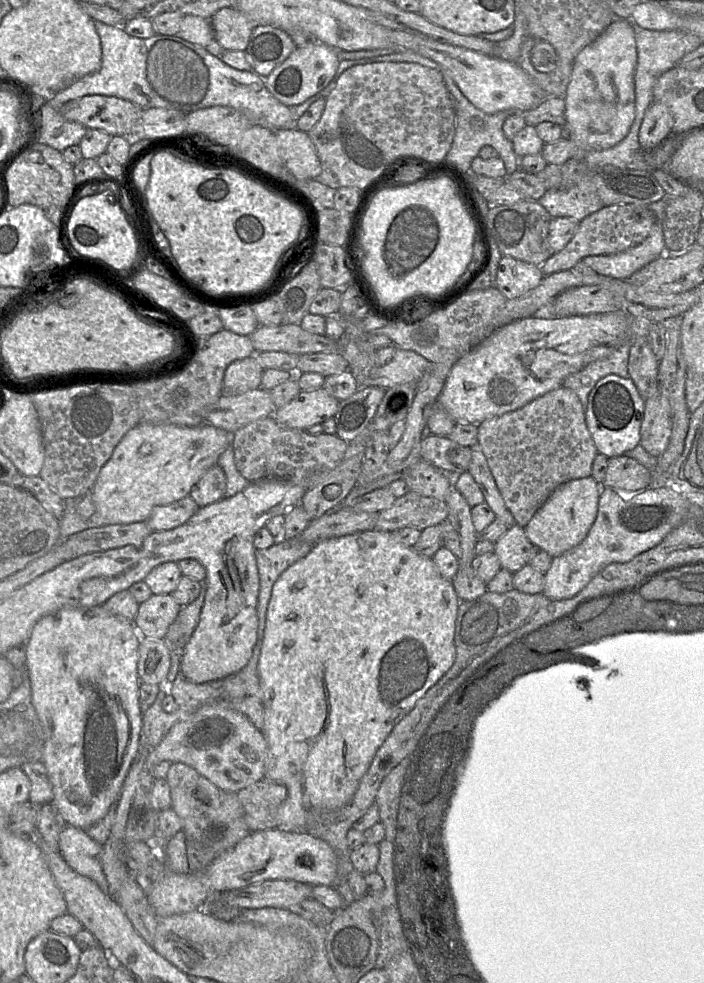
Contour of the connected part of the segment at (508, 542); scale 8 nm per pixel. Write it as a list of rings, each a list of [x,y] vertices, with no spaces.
[[[515,524],[495,542],[494,553],[502,568],[514,574],[529,564],[532,550],[533,544],[528,539],[524,527]]]

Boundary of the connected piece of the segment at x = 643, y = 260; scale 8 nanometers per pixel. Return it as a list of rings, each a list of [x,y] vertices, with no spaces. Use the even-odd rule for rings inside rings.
[[[656,217],[648,236],[638,245],[616,254],[586,256],[582,262],[601,275],[627,279],[664,252],[662,227]]]

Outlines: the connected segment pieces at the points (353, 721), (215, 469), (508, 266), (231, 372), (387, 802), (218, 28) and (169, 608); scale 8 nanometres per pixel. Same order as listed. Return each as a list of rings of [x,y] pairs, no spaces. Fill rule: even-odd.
[[[367,530],[313,544],[311,551],[289,566],[272,587],[268,604],[264,639],[258,661],[258,675],[264,706],[261,730],[268,745],[264,777],[284,785],[286,799],[276,813],[276,829],[306,833],[308,814],[315,810],[334,810],[353,797],[377,750],[394,726],[409,713],[416,702],[451,668],[456,657],[455,625],[460,600],[452,580],[444,578],[433,559],[405,545],[394,532]]]
[[[217,464],[209,468],[191,489],[189,496],[201,508],[224,497],[226,476]]]
[[[503,256],[497,271],[496,287],[507,299],[515,299],[536,288],[544,277],[541,266]]]
[[[256,355],[233,361],[224,373],[223,393],[238,395],[262,387],[263,372]]]
[[[410,757],[402,760],[382,780],[376,794],[375,804],[379,810],[380,823],[385,828],[385,838],[393,845],[396,832],[396,815],[400,799],[403,778],[409,764]]]
[[[225,7],[210,19],[214,39],[224,50],[245,51],[257,25],[236,8]]]
[[[152,594],[139,605],[134,625],[143,638],[164,639],[181,608],[172,594]]]

